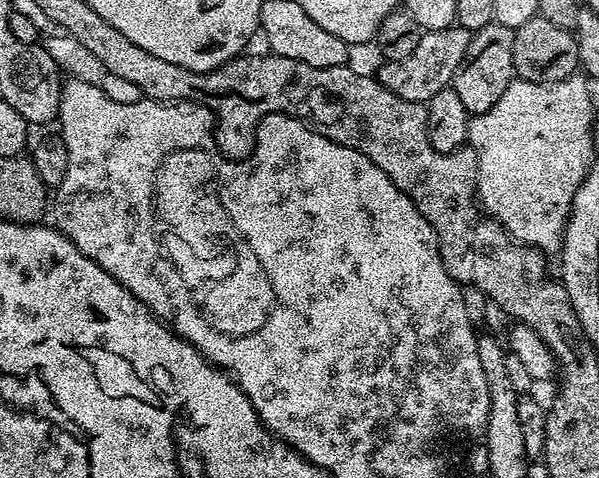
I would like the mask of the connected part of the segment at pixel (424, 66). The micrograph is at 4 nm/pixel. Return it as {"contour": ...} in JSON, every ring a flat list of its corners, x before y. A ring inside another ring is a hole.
{"contour":[[458,24,437,31,424,31,413,53,403,60,384,61,377,73,377,79,398,97,425,104,432,96,452,83,465,51,469,48,472,35,470,30]]}

